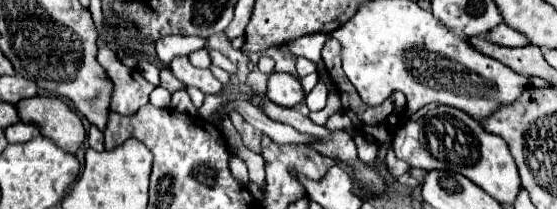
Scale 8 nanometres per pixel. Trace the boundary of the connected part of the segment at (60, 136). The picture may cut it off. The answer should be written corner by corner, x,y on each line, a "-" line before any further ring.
31,97
23,99
17,105
19,119
23,123
37,125
41,135
51,139
59,149
67,153
75,153
83,139
83,123
75,111
67,107
67,103
59,97

